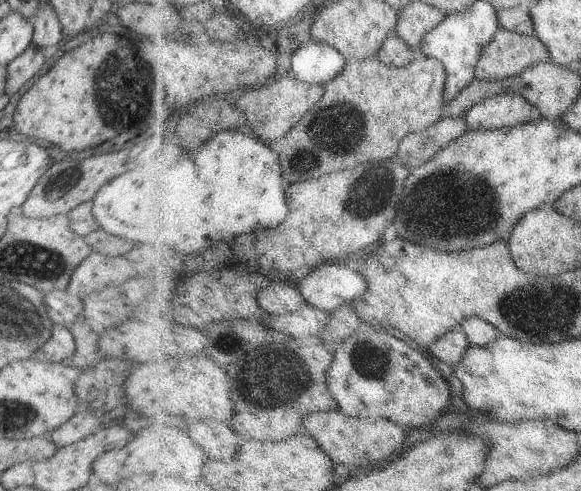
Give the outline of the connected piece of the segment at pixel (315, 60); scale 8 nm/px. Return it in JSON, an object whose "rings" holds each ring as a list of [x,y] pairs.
{"rings":[[[310,39],[293,53],[291,73],[307,83],[327,85],[345,71],[348,63],[338,47]]]}

